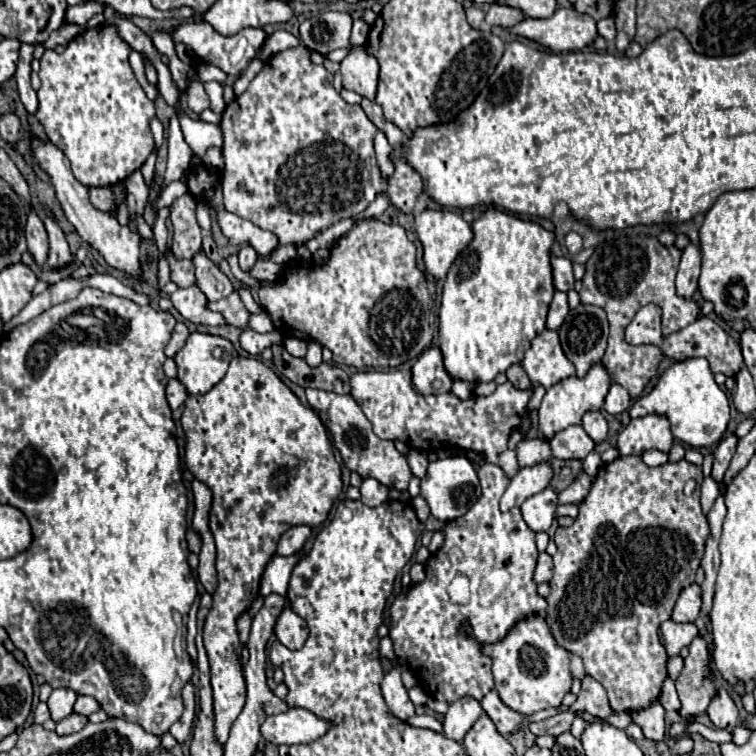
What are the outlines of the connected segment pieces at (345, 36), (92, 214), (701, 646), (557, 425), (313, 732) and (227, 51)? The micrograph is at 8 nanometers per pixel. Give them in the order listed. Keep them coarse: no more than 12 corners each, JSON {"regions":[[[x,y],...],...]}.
{"regions":[[[322,11],[300,23],[318,53],[348,47],[352,17]],[[32,139],[64,215],[108,265],[140,279],[138,231],[96,209],[52,143]],[[692,643],[680,683],[680,715],[700,715],[714,699],[708,643]],[[596,363],[582,379],[552,385],[538,409],[544,439],[602,409],[610,373]],[[306,709],[270,715],[260,727],[272,745],[310,743],[328,723]],[[182,21],[174,43],[198,63],[240,75],[266,39],[264,29],[224,37],[208,21]]]}

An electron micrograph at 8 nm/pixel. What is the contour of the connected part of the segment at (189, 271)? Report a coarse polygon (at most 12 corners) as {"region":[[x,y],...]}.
{"region":[[170,249],[170,281],[180,289],[196,285],[194,263],[176,259]]}

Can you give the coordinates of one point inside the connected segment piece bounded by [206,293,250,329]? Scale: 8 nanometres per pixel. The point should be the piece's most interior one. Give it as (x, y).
(232, 308)

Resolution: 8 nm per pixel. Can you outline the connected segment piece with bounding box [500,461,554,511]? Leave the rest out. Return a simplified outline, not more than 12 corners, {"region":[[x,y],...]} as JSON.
{"region":[[548,461],[520,469],[502,495],[508,511],[546,489],[554,477]]}

